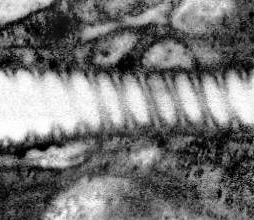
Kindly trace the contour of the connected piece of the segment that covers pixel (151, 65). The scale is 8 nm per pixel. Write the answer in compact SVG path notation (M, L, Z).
M164 38L148 46L140 58L140 64L146 70L192 70L196 66L194 56L186 54L186 46L182 42Z

